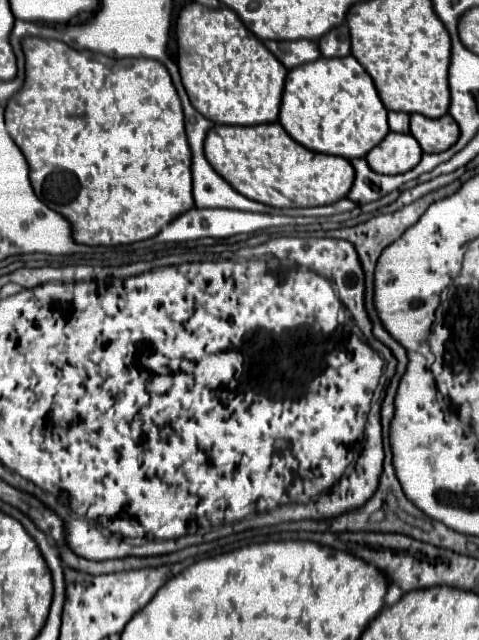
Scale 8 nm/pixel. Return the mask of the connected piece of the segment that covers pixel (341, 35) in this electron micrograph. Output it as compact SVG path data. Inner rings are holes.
M342 23L338 27L334 27L332 31L328 31L320 41L318 41L320 53L324 57L346 57L350 55L350 33L348 33L348 25Z

